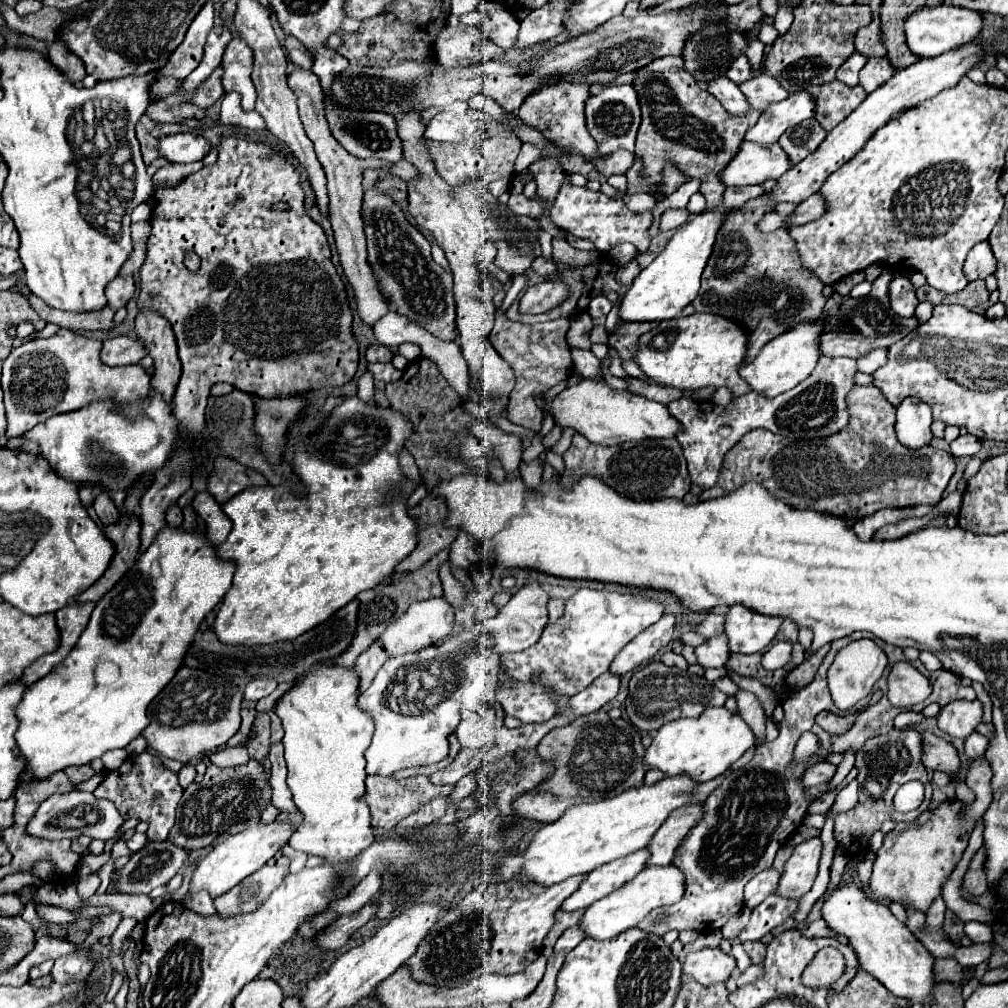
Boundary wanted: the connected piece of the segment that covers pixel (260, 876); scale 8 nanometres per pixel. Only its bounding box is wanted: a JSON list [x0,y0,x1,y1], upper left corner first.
[214,865,286,915]

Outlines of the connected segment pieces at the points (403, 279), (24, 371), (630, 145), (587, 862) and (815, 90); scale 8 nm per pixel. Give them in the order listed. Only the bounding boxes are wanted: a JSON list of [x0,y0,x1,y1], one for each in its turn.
[[362,189,456,341],[2,329,150,437],[586,85,640,159],[498,775,698,885],[808,81,866,132]]

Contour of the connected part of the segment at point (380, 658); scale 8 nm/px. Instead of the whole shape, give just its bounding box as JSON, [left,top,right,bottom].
[356,641,388,691]

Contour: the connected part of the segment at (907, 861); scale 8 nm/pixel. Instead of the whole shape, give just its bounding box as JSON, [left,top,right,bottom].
[870,759,992,913]

